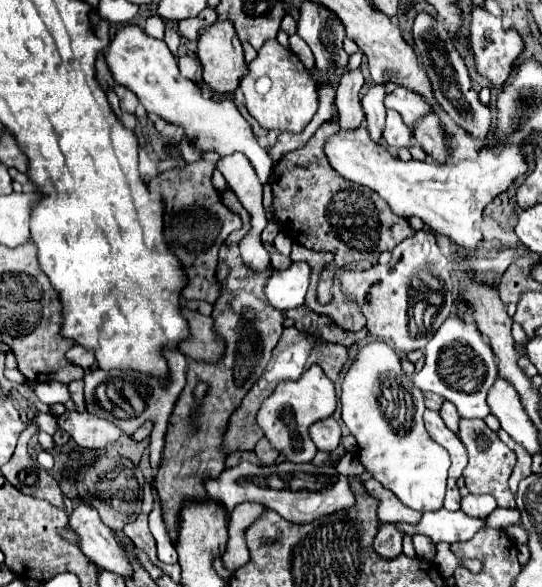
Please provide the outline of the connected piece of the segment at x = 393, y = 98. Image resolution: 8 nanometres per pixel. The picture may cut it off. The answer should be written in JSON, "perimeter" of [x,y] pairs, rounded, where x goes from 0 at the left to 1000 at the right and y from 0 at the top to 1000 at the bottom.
{"perimeter":[[[732,147],[729,157],[710,164],[710,181],[721,187],[732,187],[744,198],[747,211],[755,211],[755,215],[762,215],[762,208],[769,201],[795,191],[773,160],[762,160],[758,153],[747,153],[744,147]]]}

